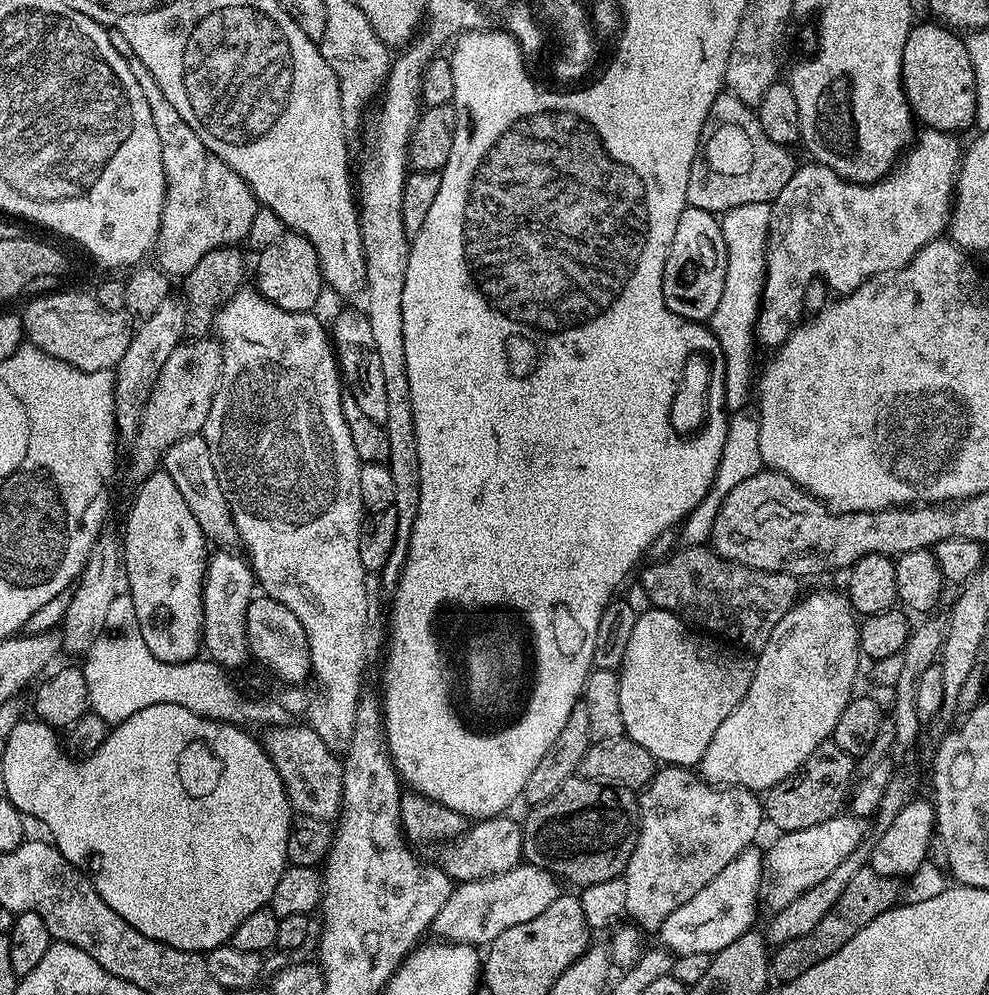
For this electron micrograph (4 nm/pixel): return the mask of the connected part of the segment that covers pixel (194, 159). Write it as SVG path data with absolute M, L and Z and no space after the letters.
M112 30L108 37L114 50L128 57L130 70L134 78L138 78L142 94L146 94L154 126L158 129L158 142L162 142L166 198L154 256L165 275L169 278L183 278L190 270L194 270L194 266L198 266L198 262L202 262L202 258L206 258L206 254L210 254L210 250L236 246L247 241L258 201L247 182L234 174L234 170L222 162L222 158L215 156L202 142L202 138L198 138L198 134L194 134L194 130L182 122L182 114L178 114L178 110L166 102L166 94L162 94L162 90L158 90L158 82L154 82L154 74L142 66L142 58L132 55L126 34Z

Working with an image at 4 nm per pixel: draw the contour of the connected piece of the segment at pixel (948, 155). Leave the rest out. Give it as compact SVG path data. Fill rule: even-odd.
M930 127L922 132L892 171L874 184L852 184L826 166L807 162L782 186L771 203L764 285L754 333L768 350L784 344L792 329L805 319L804 287L815 276L825 280L836 294L847 294L873 278L899 272L922 246L945 235L962 144L951 132Z

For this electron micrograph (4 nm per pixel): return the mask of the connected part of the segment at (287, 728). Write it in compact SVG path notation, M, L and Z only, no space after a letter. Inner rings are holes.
M309 724L281 725L278 732L280 756L277 768L293 809L303 815L322 817L326 821L335 819L343 807L344 765L341 757L325 744Z

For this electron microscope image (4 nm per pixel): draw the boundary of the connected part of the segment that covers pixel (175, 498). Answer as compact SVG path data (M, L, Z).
M163 470L152 472L135 491L128 521L122 529L126 592L134 602L134 614L138 614L142 638L146 638L150 652L164 662L186 664L201 655L204 643L204 575L208 569L210 544L170 474Z

